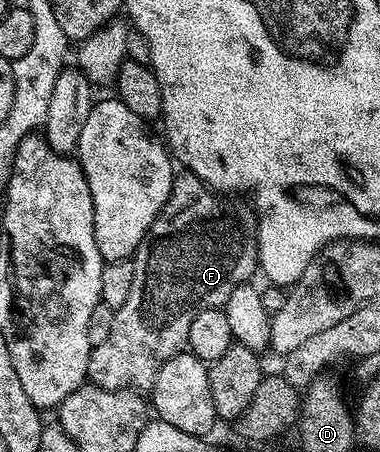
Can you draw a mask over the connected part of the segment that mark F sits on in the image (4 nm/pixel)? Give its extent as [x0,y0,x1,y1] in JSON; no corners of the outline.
[87,174,259,391]

